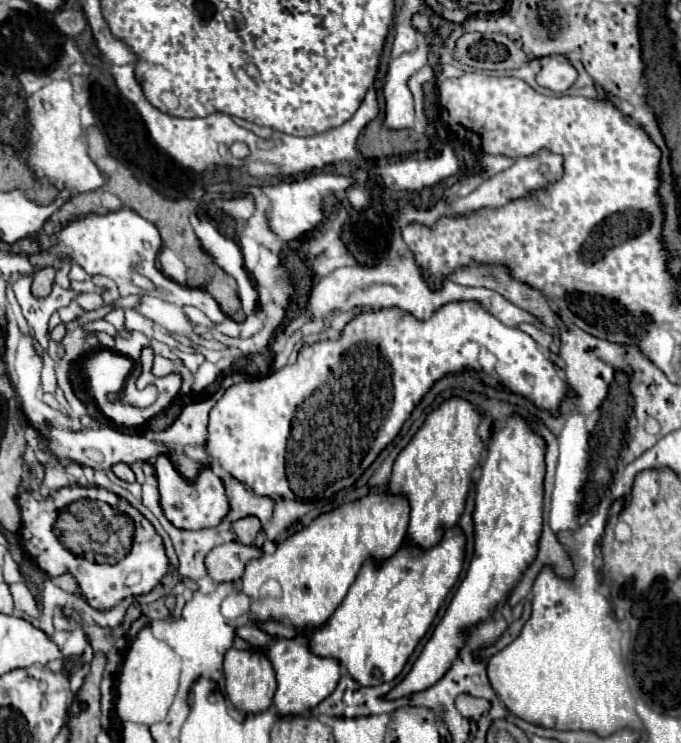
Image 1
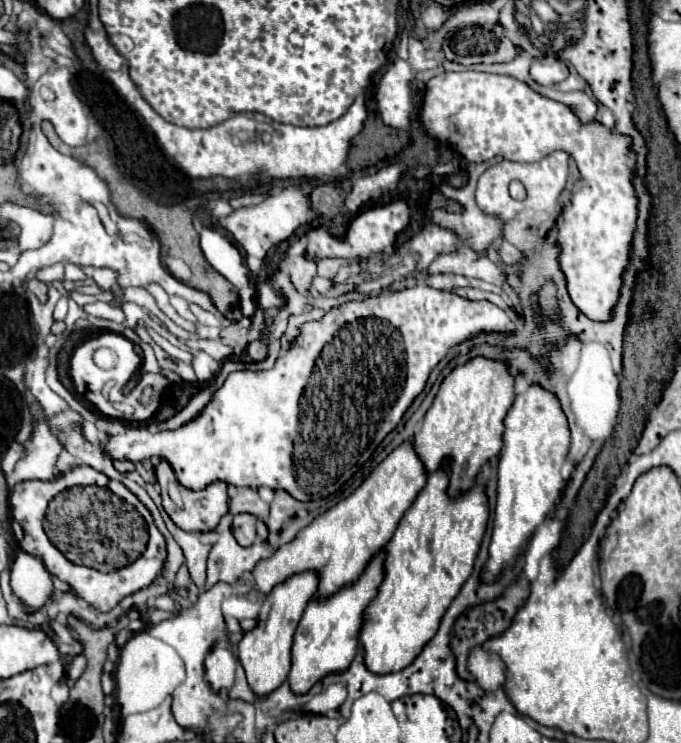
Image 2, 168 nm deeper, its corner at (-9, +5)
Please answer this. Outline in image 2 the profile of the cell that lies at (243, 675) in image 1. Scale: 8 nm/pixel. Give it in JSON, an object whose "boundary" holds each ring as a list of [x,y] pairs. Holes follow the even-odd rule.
{"boundary":[[[299,572],[289,576],[285,582],[277,584],[263,600],[261,612],[257,616],[257,626],[243,634],[237,644],[237,656],[247,672],[247,682],[257,696],[267,696],[277,690],[291,670],[291,646],[293,634],[301,620],[301,614],[309,600],[315,596],[319,586],[319,572]]]}

